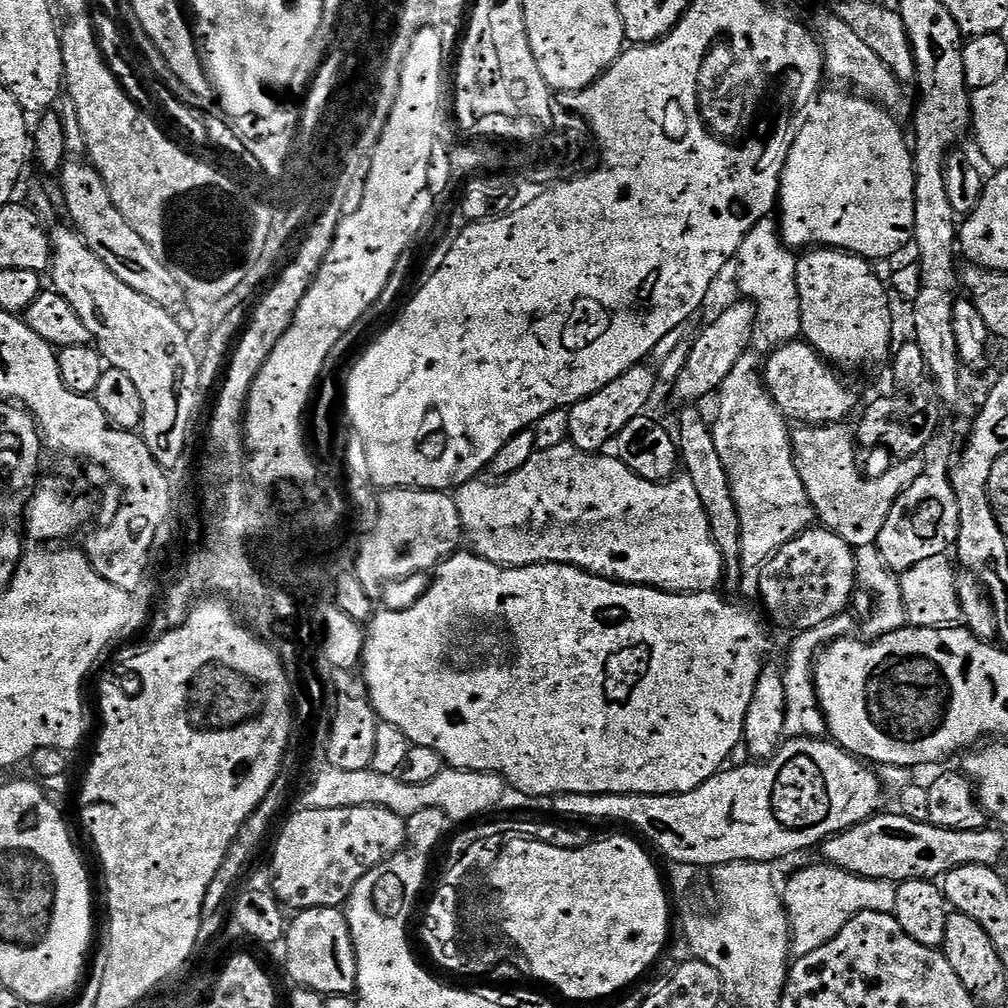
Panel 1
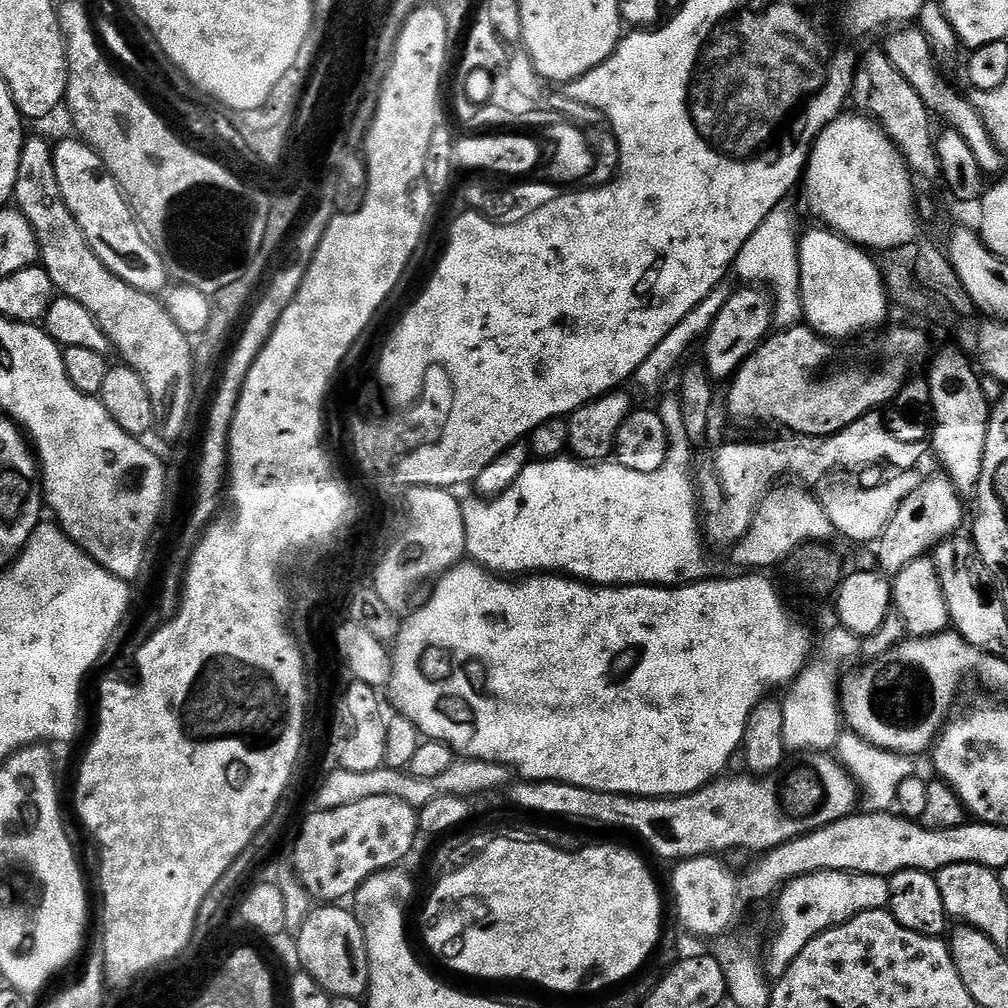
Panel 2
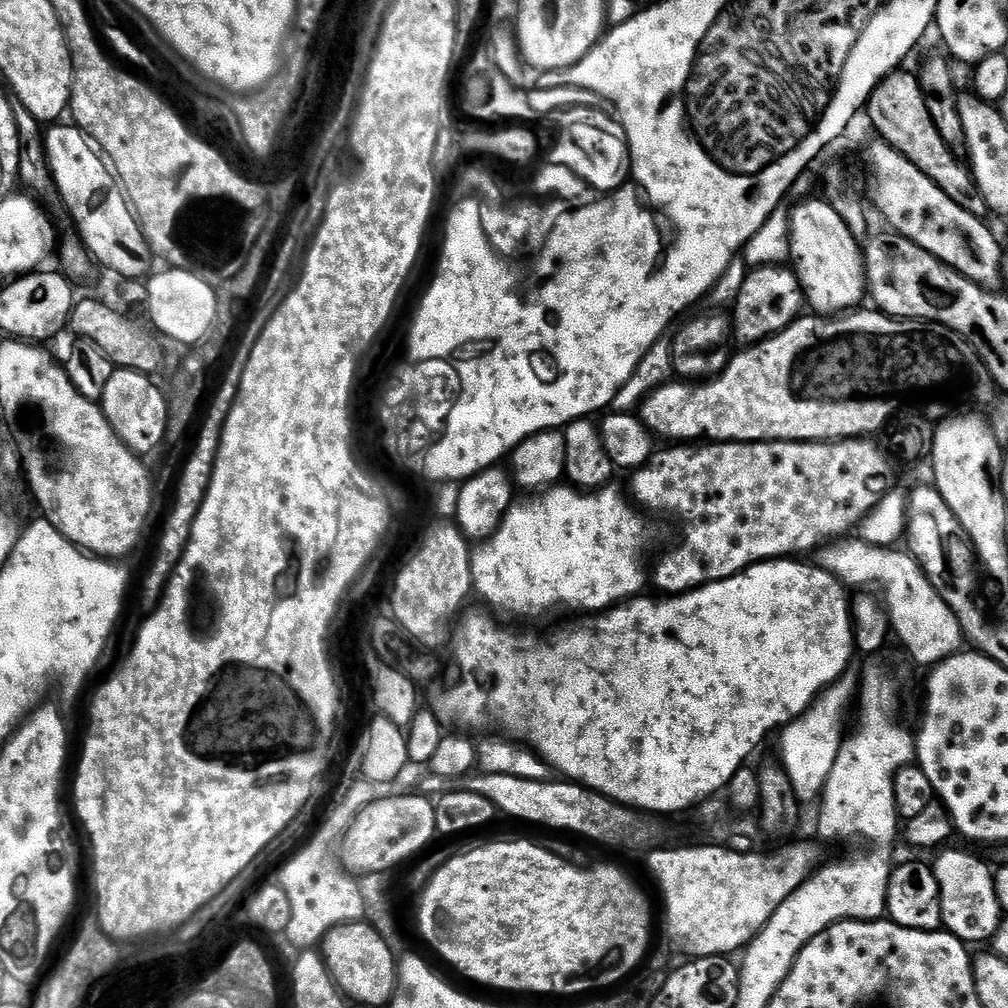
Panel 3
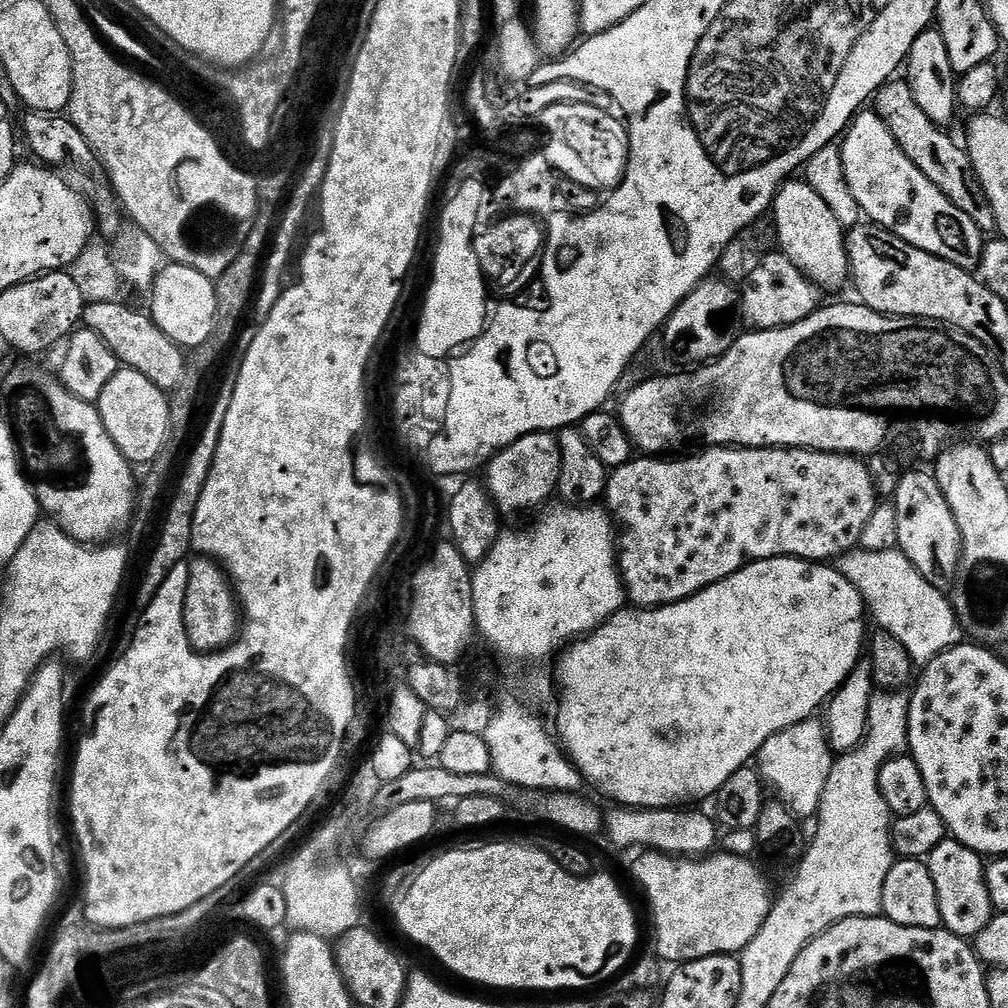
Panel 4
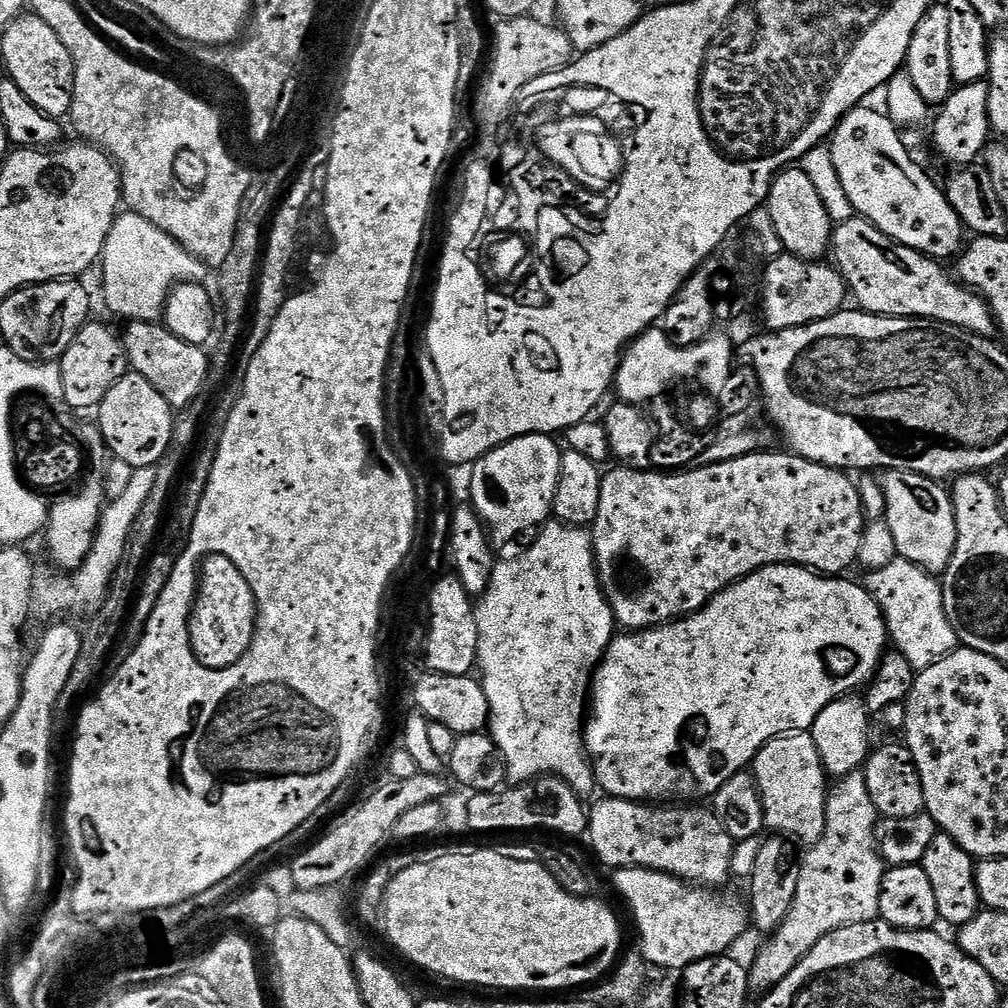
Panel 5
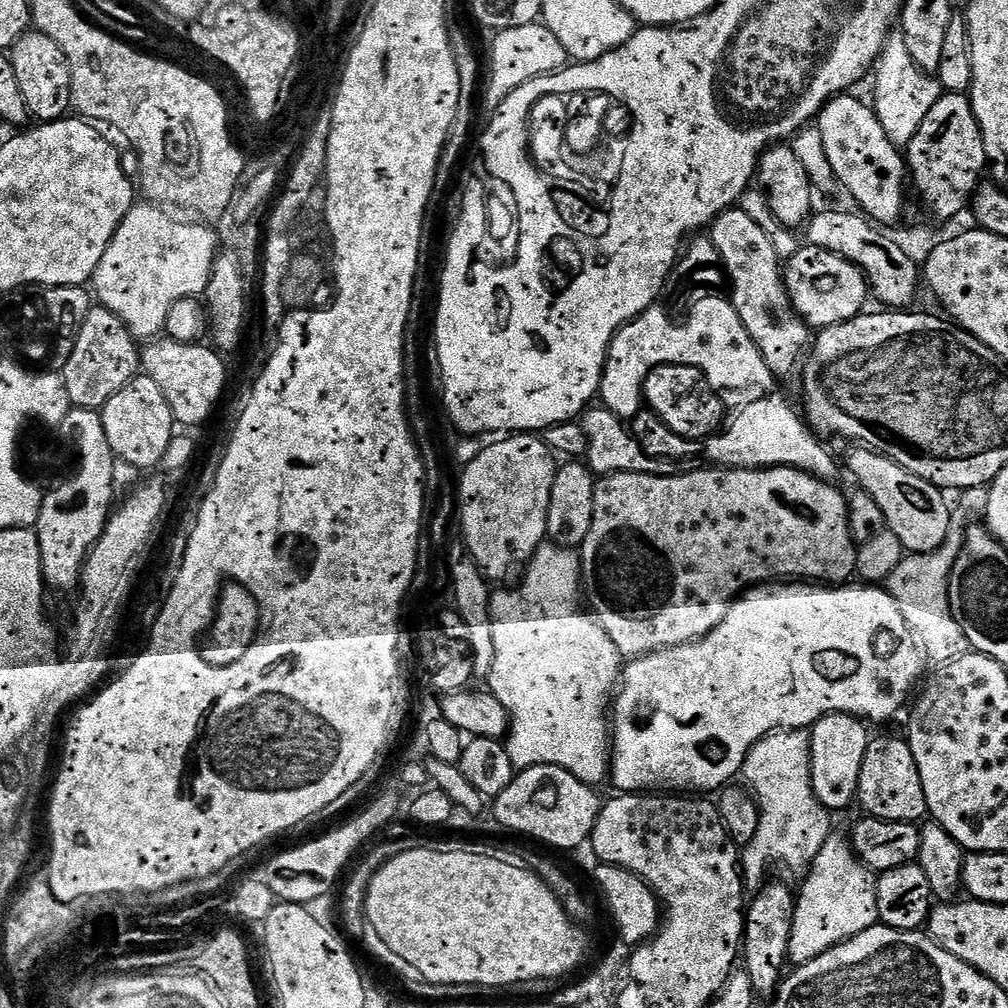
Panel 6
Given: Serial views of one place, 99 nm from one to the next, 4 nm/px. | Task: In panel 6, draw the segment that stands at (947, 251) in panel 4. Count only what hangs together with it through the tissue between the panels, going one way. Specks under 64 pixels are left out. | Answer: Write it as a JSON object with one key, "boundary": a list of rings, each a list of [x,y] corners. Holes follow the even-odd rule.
{"boundary":[[[856,94],[836,96],[819,109],[818,127],[826,158],[833,167],[837,185],[856,199],[855,207],[869,221],[880,226],[892,226],[904,212],[906,160],[901,149],[887,137],[875,111],[852,95]]]}

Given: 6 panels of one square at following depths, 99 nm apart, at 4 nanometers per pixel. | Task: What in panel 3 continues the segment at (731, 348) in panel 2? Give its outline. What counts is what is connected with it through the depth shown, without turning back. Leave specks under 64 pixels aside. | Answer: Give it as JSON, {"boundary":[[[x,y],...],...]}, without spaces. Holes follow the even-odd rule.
{"boundary":[[[760,266],[749,271],[730,308],[730,328],[735,343],[737,340],[740,346],[751,346],[770,336],[777,336],[783,328],[790,327],[796,321],[805,304],[804,289],[795,271],[780,266]]]}

